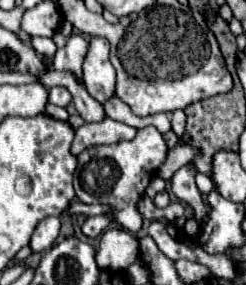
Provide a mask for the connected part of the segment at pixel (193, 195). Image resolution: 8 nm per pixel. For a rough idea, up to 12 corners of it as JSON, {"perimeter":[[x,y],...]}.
{"perimeter":[[194,163],[172,177],[172,191],[192,205],[198,225],[208,221],[208,209],[194,181]]}

